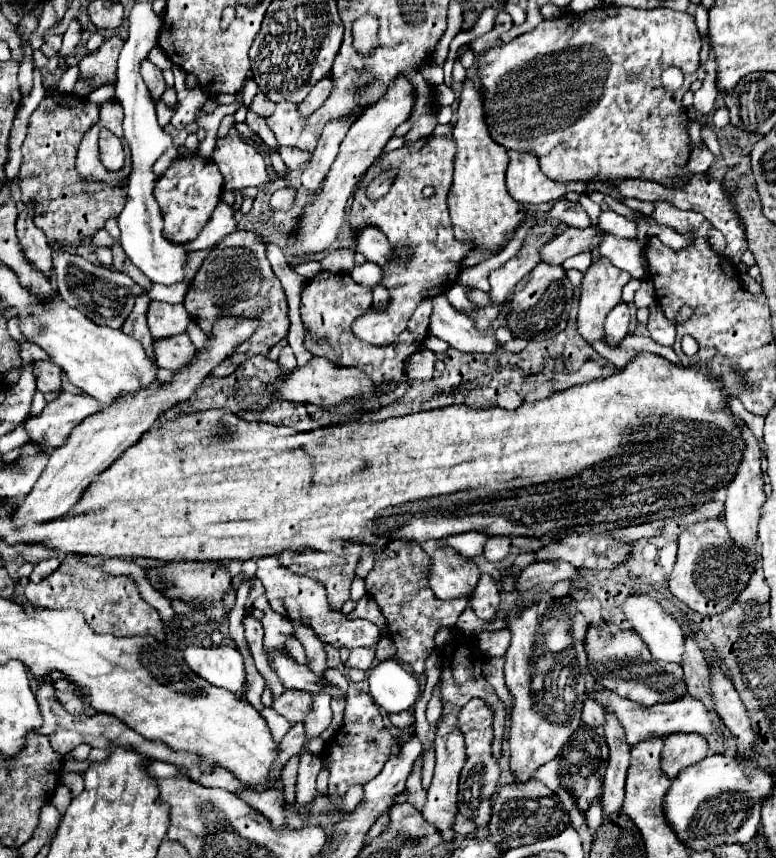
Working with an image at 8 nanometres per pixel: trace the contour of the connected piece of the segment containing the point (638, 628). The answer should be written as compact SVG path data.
M634 593L634 595L630 595L630 599L626 599L626 603L624 603L624 613L626 613L628 621L634 625L634 631L636 631L636 633L644 639L644 643L648 645L648 649L650 649L650 653L652 653L654 659L682 665L684 631L682 631L680 623L676 623L676 619L674 619L672 615L668 615L658 601L650 599L648 595Z

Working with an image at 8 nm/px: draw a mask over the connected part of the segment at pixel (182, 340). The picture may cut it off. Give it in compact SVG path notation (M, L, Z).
M180 333L164 341L154 341L154 353L158 367L178 373L192 363L196 357L196 347L192 345L188 333Z

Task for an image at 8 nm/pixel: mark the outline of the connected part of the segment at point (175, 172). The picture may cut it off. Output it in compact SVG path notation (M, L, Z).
M178 157L170 169L156 181L154 197L164 215L164 237L172 243L188 243L198 237L212 211L220 203L220 195L224 189L224 177L212 165L210 159L204 157Z

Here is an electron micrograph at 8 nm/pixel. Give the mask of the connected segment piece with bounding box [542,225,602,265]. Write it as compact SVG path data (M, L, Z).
M596 225L586 229L570 227L562 235L558 235L556 241L550 241L542 249L542 261L548 261L550 265L562 265L568 257L592 251L600 243L602 243L602 231Z

